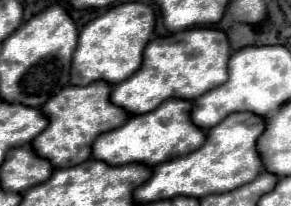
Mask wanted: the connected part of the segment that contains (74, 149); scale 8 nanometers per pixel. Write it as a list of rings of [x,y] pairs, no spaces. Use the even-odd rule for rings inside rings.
[[[94,81],[84,87],[64,87],[56,97],[48,99],[40,111],[48,117],[48,127],[32,141],[32,149],[36,149],[38,157],[52,161],[54,169],[80,165],[90,157],[92,141],[116,127],[120,127],[128,113],[110,103],[110,85],[106,81]]]

